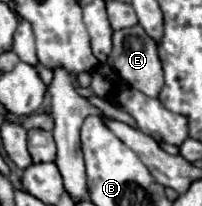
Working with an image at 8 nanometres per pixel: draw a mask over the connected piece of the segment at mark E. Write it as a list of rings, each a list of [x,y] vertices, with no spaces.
[[[140,25],[114,31],[112,41],[114,41],[114,49],[112,49],[110,57],[108,57],[108,63],[118,71],[118,75],[130,87],[142,91],[148,97],[156,97],[158,91],[162,89],[162,83],[164,83],[164,79],[162,79],[162,65],[160,65],[160,59],[158,59],[156,43],[146,35],[146,31],[142,31]]]

